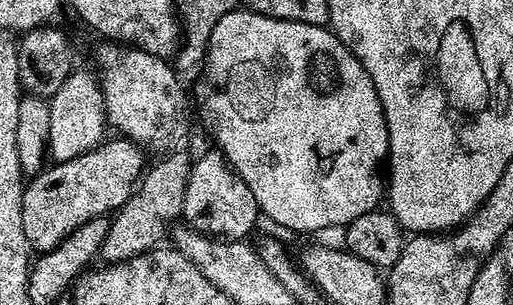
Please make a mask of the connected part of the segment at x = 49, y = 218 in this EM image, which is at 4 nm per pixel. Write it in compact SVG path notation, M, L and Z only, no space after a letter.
M109 138L94 150L82 153L70 161L53 162L45 166L39 175L27 180L22 197L22 229L26 229L26 241L33 252L43 253L54 249L67 235L74 233L74 229L86 225L86 221L119 211L120 206L132 196L146 170L145 152L139 143L131 139L115 138Z

